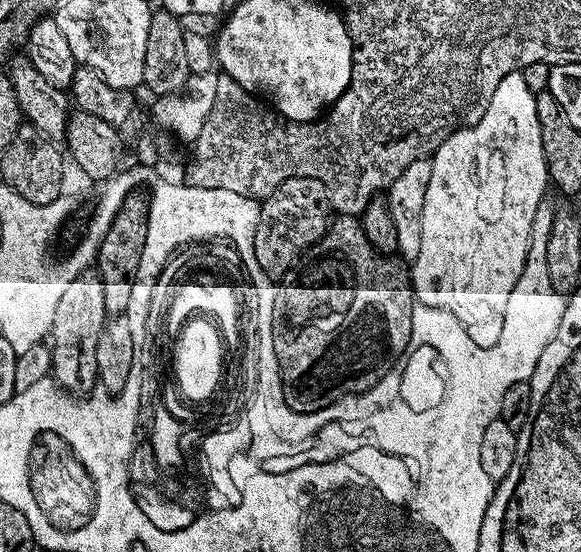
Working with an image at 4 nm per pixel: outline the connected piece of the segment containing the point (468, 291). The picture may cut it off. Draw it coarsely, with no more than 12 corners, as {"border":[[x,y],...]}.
{"border":[[520,71],[431,155],[416,303],[502,337],[549,190]]}

